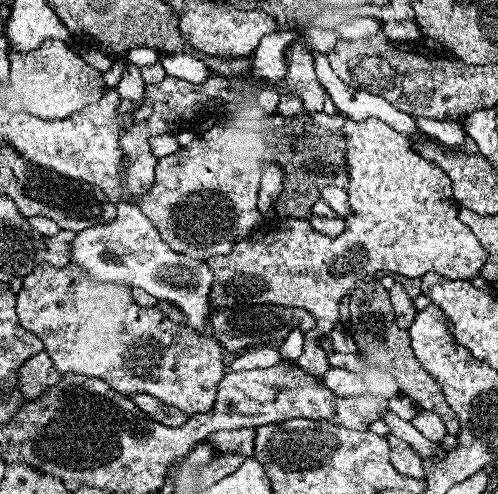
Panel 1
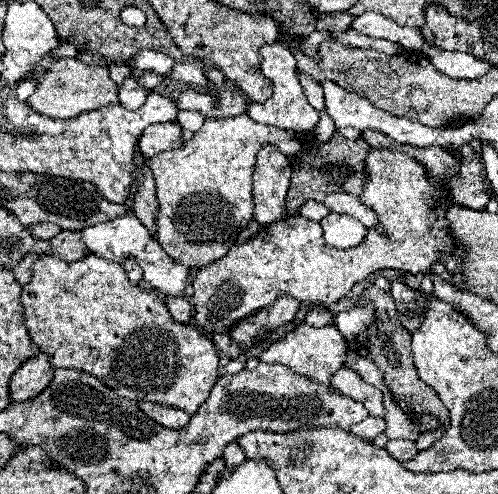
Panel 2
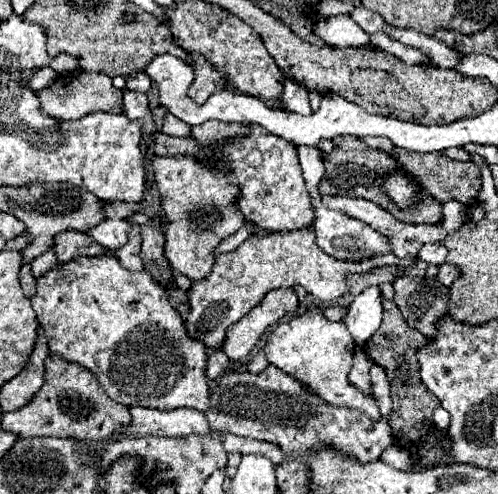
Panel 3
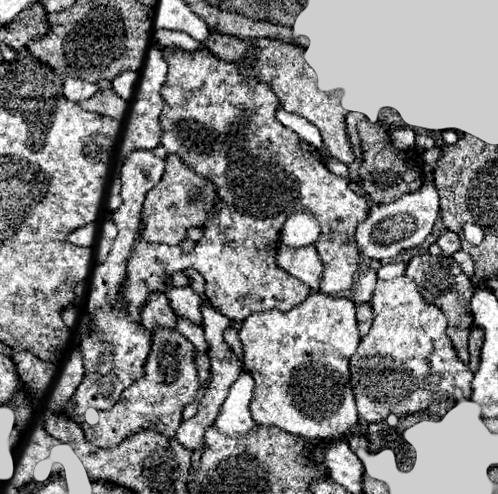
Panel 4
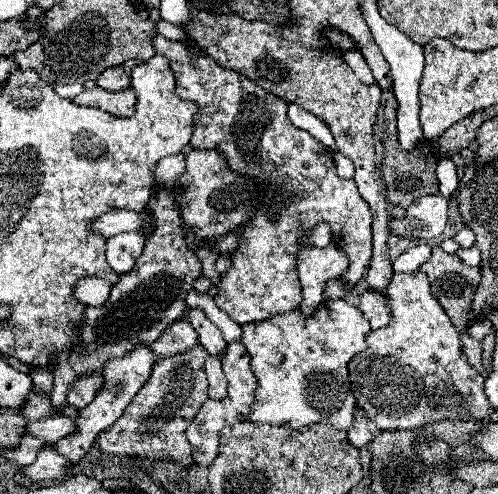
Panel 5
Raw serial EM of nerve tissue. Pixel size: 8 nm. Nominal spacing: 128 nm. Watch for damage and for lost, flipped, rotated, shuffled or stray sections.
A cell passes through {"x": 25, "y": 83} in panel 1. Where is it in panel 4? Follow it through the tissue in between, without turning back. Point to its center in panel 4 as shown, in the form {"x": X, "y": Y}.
{"x": 108, "y": 104}

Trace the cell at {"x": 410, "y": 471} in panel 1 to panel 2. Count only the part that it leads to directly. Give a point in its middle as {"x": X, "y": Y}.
{"x": 404, "y": 451}

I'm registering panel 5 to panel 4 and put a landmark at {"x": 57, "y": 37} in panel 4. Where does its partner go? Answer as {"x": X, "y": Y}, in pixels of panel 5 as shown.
{"x": 42, "y": 32}

